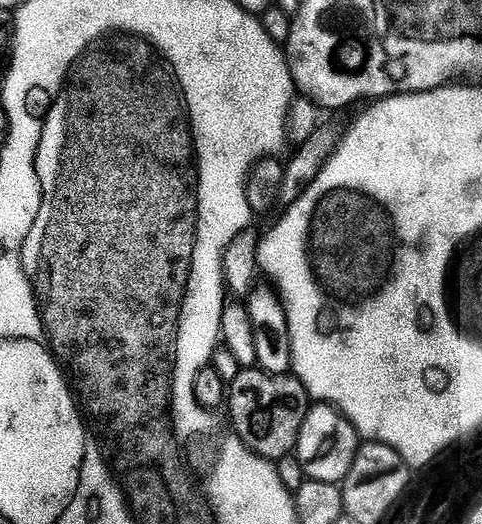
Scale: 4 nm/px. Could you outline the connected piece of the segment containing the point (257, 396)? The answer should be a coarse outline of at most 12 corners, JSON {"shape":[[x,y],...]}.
{"shape":[[245,367],[227,385],[241,444],[281,463],[309,392],[295,375]]}

